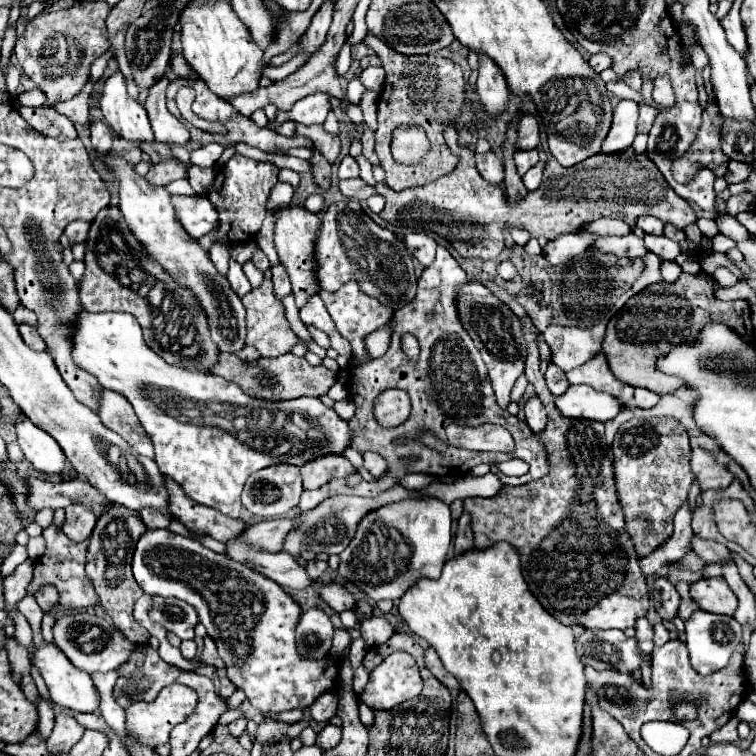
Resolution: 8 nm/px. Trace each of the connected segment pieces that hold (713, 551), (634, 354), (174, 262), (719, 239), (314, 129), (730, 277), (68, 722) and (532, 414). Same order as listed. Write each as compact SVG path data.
M693 537L691 539L691 548L693 551L703 551L703 561L705 563L715 563L715 565L723 565L727 561L733 561L731 551L725 545L719 545L715 541L707 541L707 539L699 539Z
M681 273L677 281L649 285L641 293L633 295L627 303L629 305L619 309L617 315L613 315L609 321L601 347L613 375L631 387L645 387L655 393L669 393L679 389L681 381L677 381L677 377L657 373L657 369L653 369L653 359L657 359L661 353L667 353L673 345L693 339L705 321L723 321L741 337L747 337L749 343L753 343L751 305L745 299L717 299L713 277L707 273Z
M109 151L105 157L99 155L99 159L103 165L113 169L119 181L119 209L123 211L129 229L145 245L149 255L163 265L163 269L167 269L181 285L189 287L197 295L209 317L211 337L217 347L229 353L241 351L245 345L245 307L229 287L227 279L217 273L207 253L195 241L191 241L185 229L181 229L179 221L175 219L173 205L169 203L169 193L163 187L155 187L145 181L145 177L139 175L133 165L129 165L121 155L115 155L113 151Z
M718 234L712 239L712 249L715 252L726 253L734 247L735 243L723 234Z
M295 123L295 131L297 135L303 135L303 137L311 137L311 141L315 143L315 149L319 149L325 159L329 163L333 163L339 155L339 149L341 149L341 143L339 143L339 137L331 135L329 131L325 131L323 125L311 125L311 127L303 127L303 125L297 125Z
M719 267L719 269L715 271L715 281L717 281L721 287L733 287L733 285L737 285L739 279L737 279L729 269Z
M57 715L55 727L47 739L49 753L67 753L83 735L83 727L71 715Z
M527 399L523 403L523 411L525 411L525 421L531 427L531 431L537 433L537 431L541 431L545 427L547 413L545 413L545 407L541 405L539 399Z

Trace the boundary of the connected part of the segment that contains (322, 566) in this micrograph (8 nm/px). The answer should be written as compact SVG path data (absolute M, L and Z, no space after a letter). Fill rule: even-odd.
M307 561L307 575L317 581L327 571L327 561Z

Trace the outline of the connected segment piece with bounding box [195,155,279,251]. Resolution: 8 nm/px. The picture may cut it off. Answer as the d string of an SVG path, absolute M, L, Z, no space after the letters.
M233 155L217 173L215 183L207 189L207 199L215 205L219 211L219 225L209 231L207 235L195 239L205 251L213 247L213 243L239 243L243 241L243 233L247 237L255 237L259 233L259 227L267 215L267 197L271 187L277 181L279 169L271 163L261 163L255 159L247 159L243 155Z

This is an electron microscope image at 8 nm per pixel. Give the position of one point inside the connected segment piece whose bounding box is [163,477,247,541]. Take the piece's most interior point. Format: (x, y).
(197, 517)

